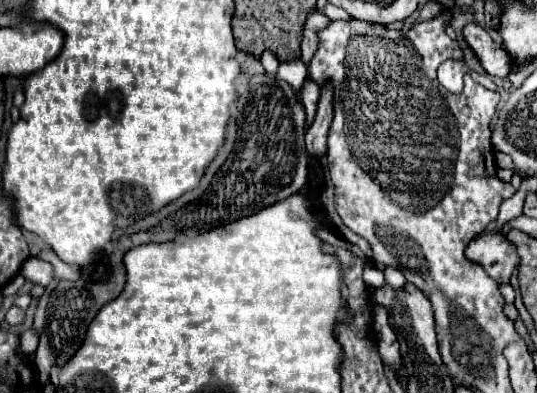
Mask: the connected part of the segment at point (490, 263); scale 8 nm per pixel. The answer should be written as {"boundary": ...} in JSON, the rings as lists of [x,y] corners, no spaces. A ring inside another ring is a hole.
{"boundary":[[[484,231],[476,235],[468,247],[466,257],[484,267],[496,283],[508,283],[514,269],[520,265],[520,255],[514,243],[502,231]]]}

